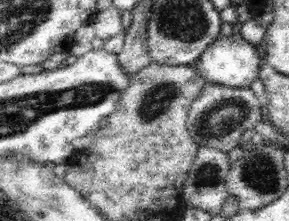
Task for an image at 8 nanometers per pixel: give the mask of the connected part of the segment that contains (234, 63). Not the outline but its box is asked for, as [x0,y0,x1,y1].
[193,34,260,89]

